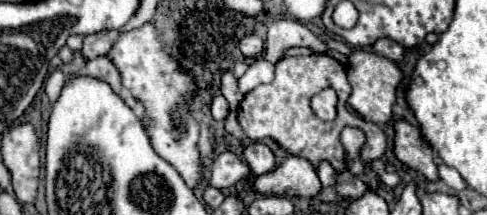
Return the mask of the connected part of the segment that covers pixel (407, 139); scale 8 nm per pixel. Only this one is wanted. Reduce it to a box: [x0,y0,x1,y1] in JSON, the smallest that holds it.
[394,119,438,181]

